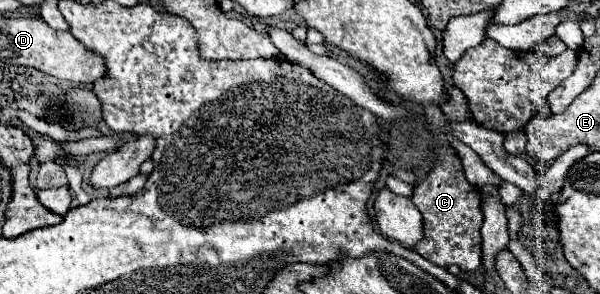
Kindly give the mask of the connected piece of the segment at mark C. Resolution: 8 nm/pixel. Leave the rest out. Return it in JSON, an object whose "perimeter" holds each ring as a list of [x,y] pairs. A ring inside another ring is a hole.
{"perimeter":[[[452,149],[438,151],[436,167],[420,185],[416,185],[412,201],[420,209],[424,223],[424,237],[414,245],[414,251],[438,267],[458,265],[462,271],[476,271],[482,257],[480,195],[476,187],[466,181],[460,159]]]}

